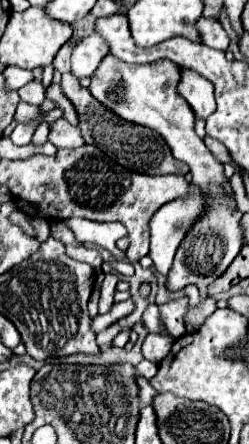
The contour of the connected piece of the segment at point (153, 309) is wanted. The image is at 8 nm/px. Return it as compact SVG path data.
M150 304L146 310L144 310L144 326L150 330L150 332L160 332L160 334L166 334L164 328L160 326L160 314L158 314L158 306L156 304Z

